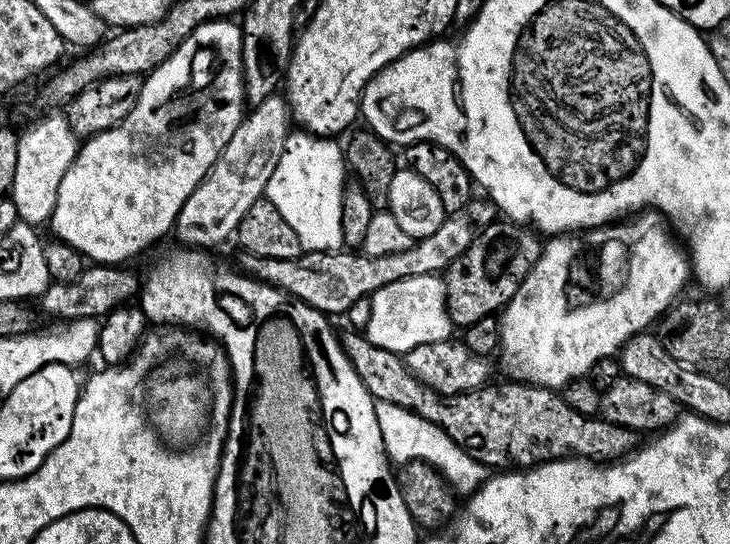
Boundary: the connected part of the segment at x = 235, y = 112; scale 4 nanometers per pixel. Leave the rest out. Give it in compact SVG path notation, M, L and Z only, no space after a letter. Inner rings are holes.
M225 18L222 20L208 20L205 24L197 26L184 39L182 46L178 50L174 50L174 54L170 54L170 58L166 62L162 62L162 66L158 66L153 72L149 72L143 77L140 93L138 94L138 102L134 106L134 110L130 110L130 114L126 114L124 121L120 124L115 124L112 128L107 128L105 132L99 132L96 136L87 137L79 145L70 170L66 170L66 174L62 178L62 186L58 186L58 198L50 221L50 227L56 231L54 233L55 239L62 240L70 245L71 248L78 249L81 256L95 262L97 265L120 266L128 262L131 256L138 255L143 248L150 247L155 240L162 239L167 232L169 235L173 231L176 219L186 202L186 198L190 198L190 194L194 194L194 190L202 182L204 175L214 166L218 154L222 154L226 142L230 142L234 130L238 130L241 120L246 115L244 75L240 69L241 66L242 34L240 33L239 23Z

